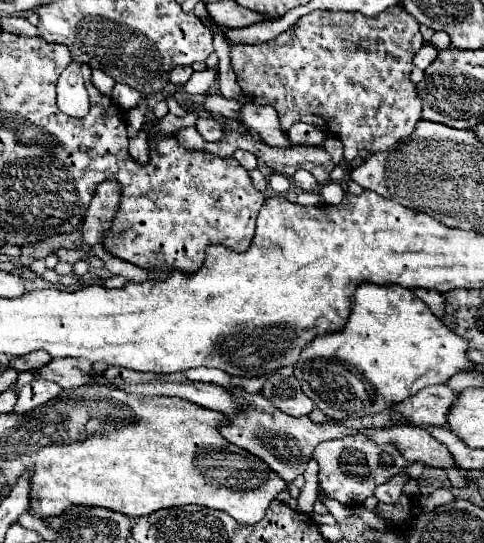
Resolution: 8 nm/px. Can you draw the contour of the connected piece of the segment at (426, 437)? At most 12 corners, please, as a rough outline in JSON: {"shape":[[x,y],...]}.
{"shape":[[424,427],[366,429],[376,443],[394,443],[410,463],[442,469],[448,483],[468,483],[448,447]]}

